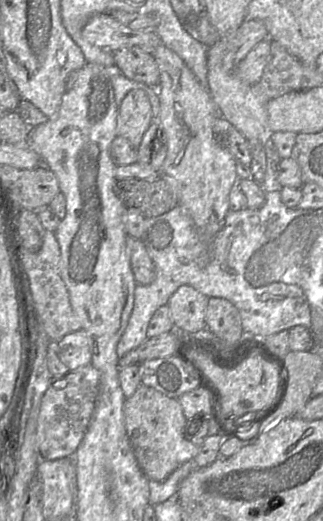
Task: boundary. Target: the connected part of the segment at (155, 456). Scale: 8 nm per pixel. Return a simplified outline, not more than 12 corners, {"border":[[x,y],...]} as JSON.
{"border":[[140,384],[124,402],[147,479],[194,461],[178,399]]}

